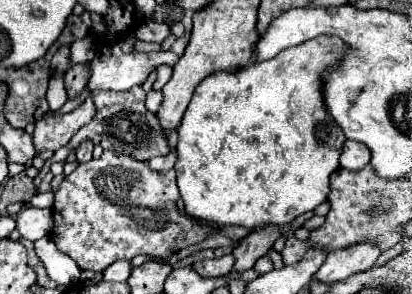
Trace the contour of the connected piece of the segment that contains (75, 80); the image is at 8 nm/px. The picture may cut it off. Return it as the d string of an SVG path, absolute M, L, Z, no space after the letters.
M74 65L74 67L66 73L64 81L66 81L66 91L68 91L68 97L70 97L70 99L78 97L78 95L84 91L86 81L88 81L88 75L90 75L90 73L88 73L86 65Z

